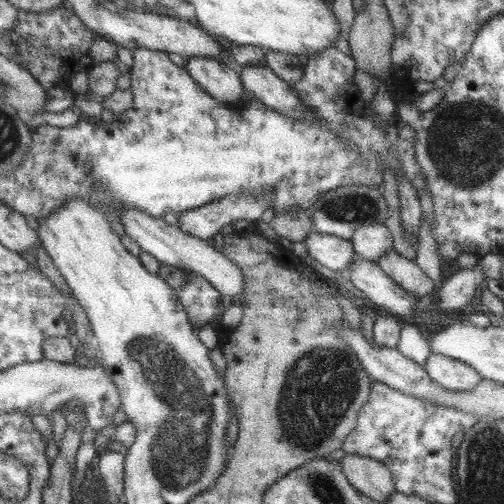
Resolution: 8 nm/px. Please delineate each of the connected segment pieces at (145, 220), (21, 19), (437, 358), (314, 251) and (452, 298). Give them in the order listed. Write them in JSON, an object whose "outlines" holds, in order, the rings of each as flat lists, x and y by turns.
{"outlines":[[[120,208,120,223,126,228,126,234,138,243,141,251,152,255,160,263,183,269,192,274,202,276,226,296,236,296,244,291,244,275,238,264,228,260,218,246,210,246,207,241,190,236,158,218,152,218,134,208]],[[68,6,40,14,20,9,14,30,6,35,15,46,18,63,26,67,47,91,59,85,59,80,64,80,65,88,69,88,70,80,77,72,89,73,97,63,90,56,95,32,84,25]],[[431,354,423,367,432,380,449,391,465,391,474,388,482,378,469,364,436,354]],[[313,231,304,240,304,244,308,249,308,256,337,274,347,273,352,260,358,258,351,240,343,240,332,234]],[[482,264,472,270,462,270,450,276,436,290,437,312,448,314,450,310,462,309,464,306,475,305,474,294,477,287,487,284]]]}

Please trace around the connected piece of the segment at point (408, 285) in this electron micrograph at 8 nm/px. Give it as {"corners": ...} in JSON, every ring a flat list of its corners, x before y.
{"corners":[[394,248,377,261,378,266,396,285,415,296,432,294,435,289,434,281,422,272,415,261,403,258]]}

